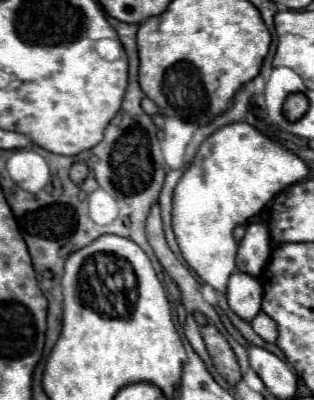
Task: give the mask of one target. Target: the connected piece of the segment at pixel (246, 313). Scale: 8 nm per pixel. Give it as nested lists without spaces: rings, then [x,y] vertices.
[[[233,272],[227,284],[227,302],[229,308],[245,322],[251,322],[261,312],[263,288],[257,278],[249,274]]]

